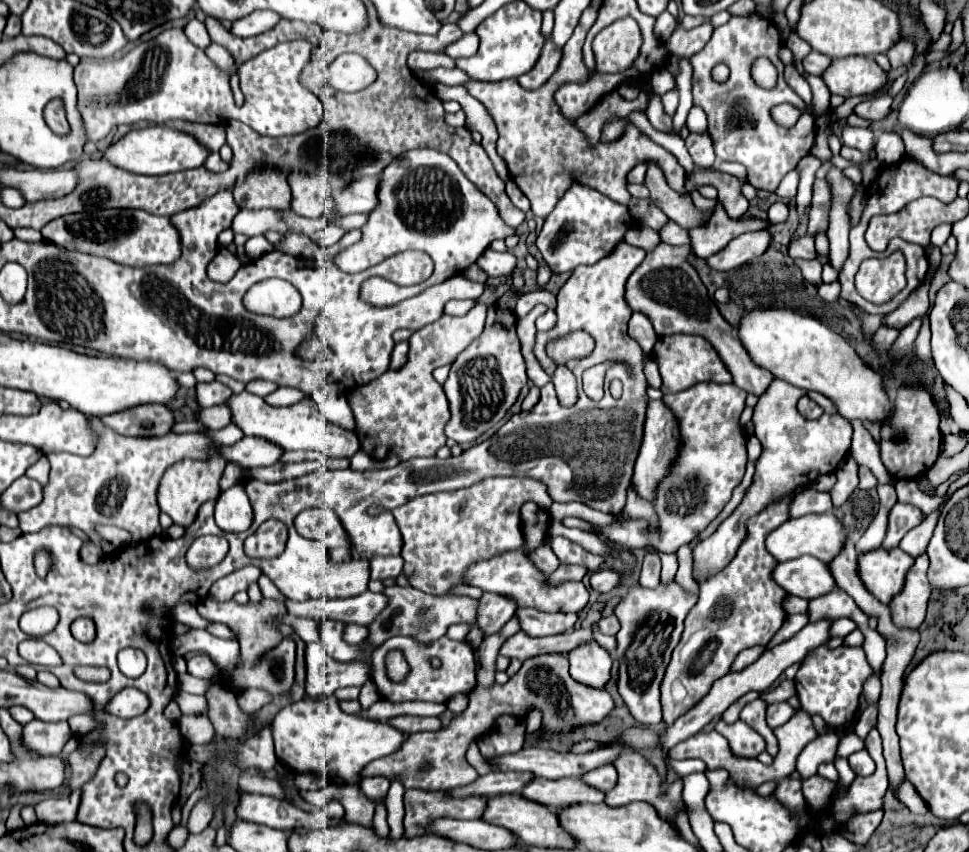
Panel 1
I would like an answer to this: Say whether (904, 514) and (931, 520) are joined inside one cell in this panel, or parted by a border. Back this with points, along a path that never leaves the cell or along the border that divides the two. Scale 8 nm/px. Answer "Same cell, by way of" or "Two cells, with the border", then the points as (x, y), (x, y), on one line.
Two cells, with the border (898, 547), (901, 538), (904, 538), (909, 530), (922, 524), (926, 515)

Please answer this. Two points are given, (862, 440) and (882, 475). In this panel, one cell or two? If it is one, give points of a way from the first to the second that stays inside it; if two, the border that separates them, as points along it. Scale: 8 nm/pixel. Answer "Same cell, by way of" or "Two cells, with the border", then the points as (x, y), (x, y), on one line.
Same cell, by way of (872, 456)

